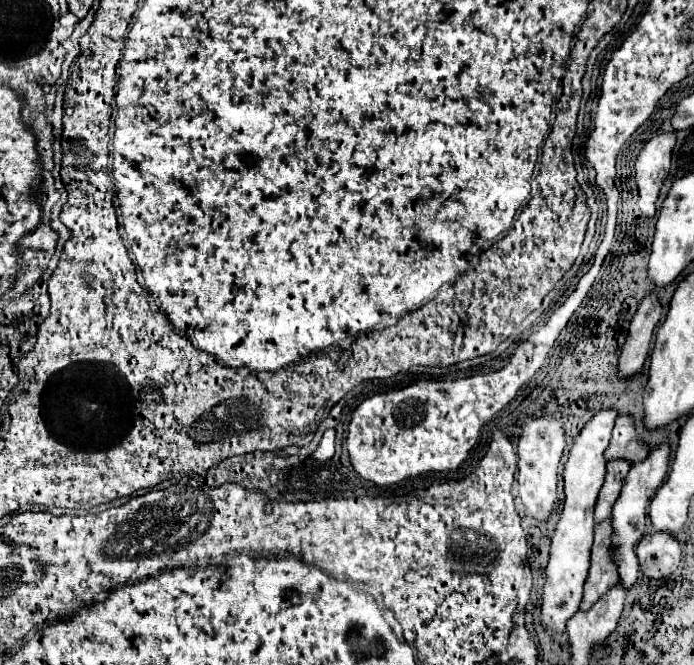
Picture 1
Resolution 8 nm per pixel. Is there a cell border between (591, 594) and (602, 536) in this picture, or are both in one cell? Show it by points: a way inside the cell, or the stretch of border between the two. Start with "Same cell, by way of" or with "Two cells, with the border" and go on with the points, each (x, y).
Same cell, by way of (596, 565)

